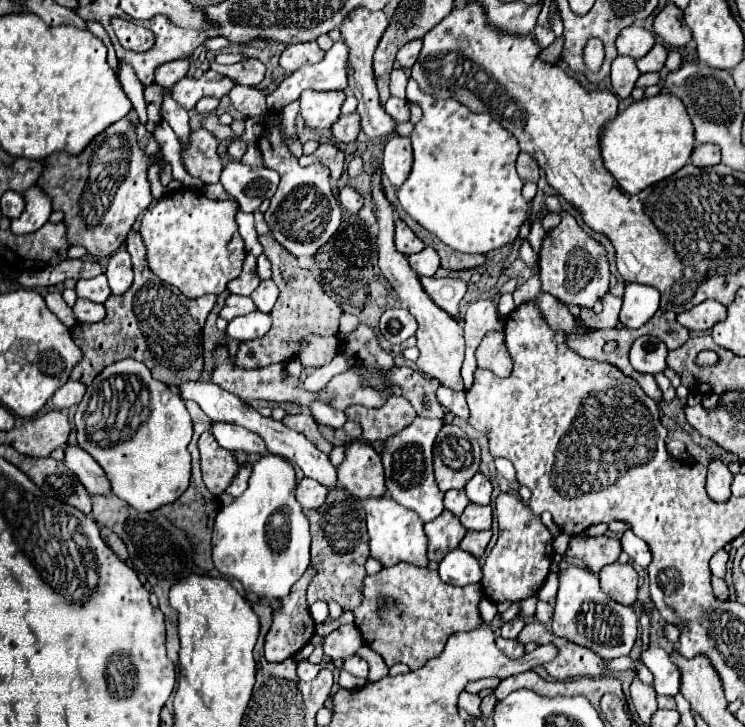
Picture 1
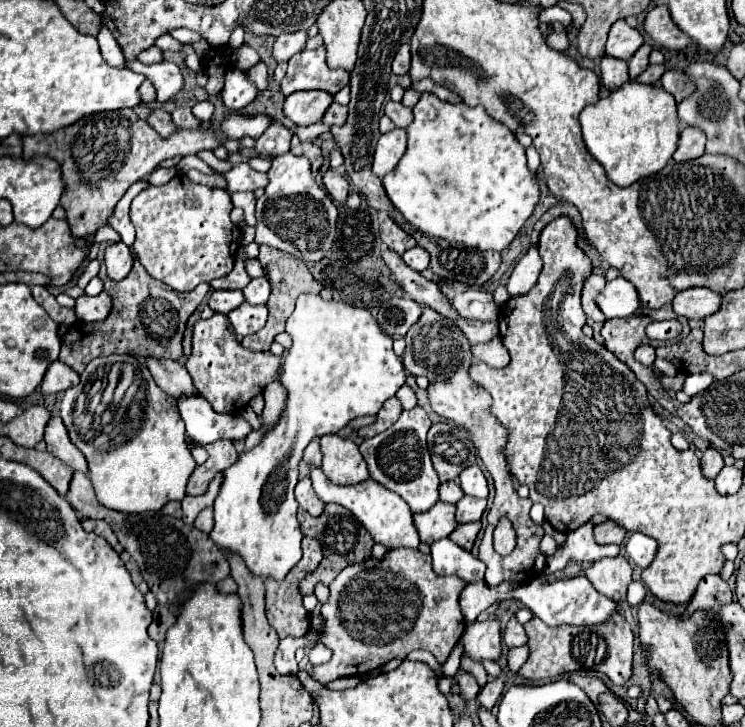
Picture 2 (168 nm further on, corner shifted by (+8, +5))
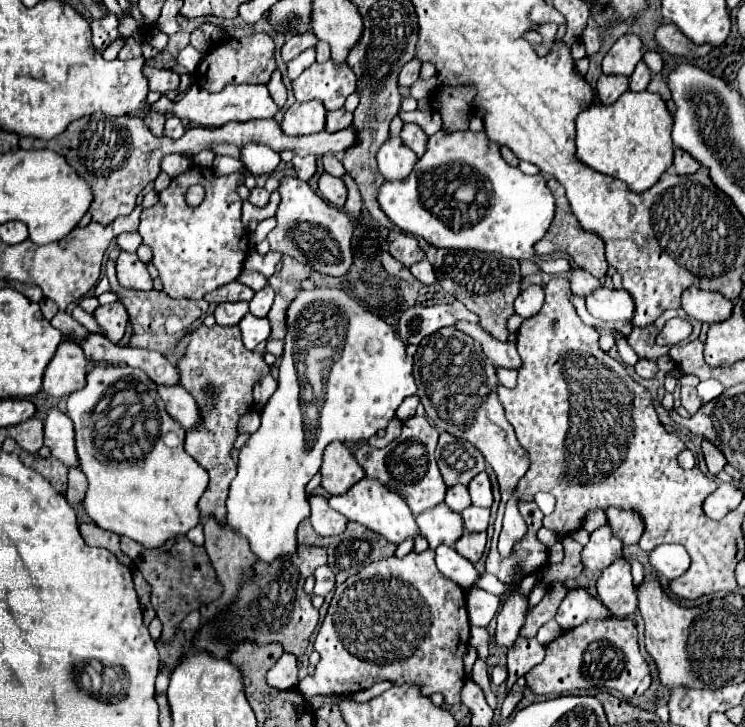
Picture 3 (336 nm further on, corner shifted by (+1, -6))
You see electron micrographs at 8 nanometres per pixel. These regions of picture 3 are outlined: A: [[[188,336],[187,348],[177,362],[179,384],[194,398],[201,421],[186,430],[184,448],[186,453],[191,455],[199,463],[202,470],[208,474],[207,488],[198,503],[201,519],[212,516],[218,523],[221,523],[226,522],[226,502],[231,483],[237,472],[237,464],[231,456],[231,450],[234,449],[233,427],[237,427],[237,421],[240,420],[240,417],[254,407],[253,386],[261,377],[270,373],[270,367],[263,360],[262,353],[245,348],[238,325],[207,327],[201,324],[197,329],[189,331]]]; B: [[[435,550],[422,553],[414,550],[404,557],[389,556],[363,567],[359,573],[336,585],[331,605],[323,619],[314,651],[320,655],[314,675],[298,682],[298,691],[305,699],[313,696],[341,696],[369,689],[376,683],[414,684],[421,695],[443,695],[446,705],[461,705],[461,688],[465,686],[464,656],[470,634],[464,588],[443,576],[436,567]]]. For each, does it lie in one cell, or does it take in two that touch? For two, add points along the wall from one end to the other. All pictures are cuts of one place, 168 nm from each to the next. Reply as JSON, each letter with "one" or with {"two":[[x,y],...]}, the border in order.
{"A":"one","B":"one"}

